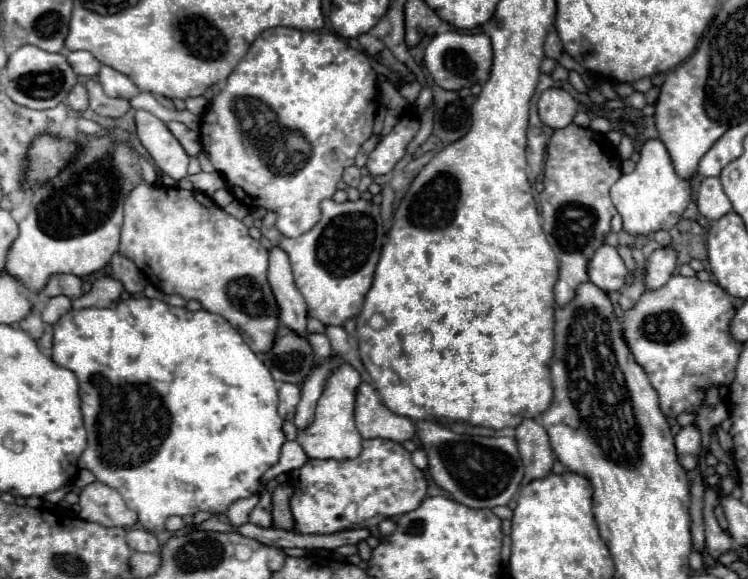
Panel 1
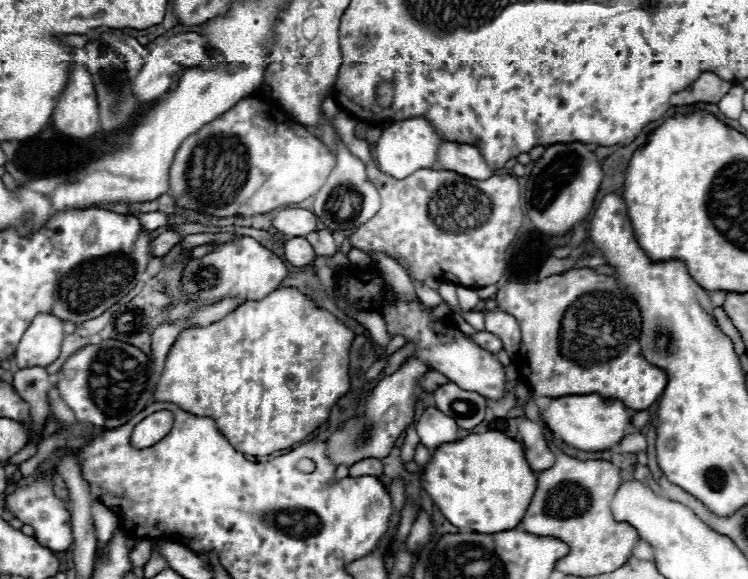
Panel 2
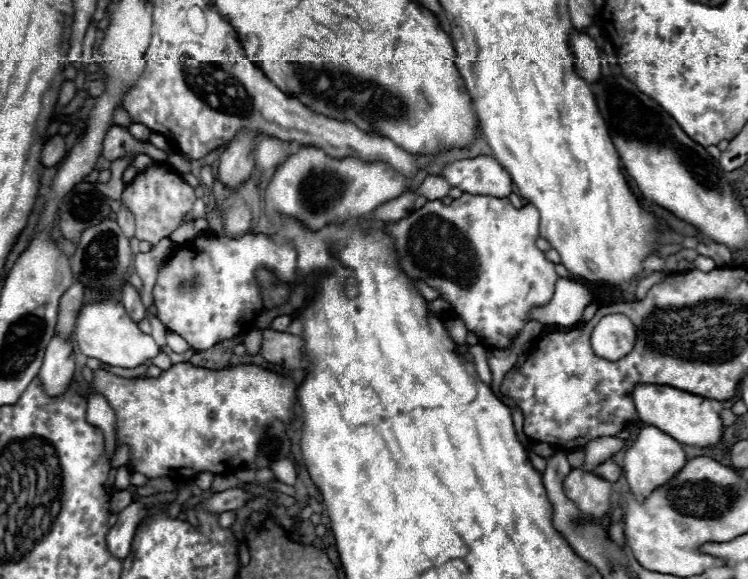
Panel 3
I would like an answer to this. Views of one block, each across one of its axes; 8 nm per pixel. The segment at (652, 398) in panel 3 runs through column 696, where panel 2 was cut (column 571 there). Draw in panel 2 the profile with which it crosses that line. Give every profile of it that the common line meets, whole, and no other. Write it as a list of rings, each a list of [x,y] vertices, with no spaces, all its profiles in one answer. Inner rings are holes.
[[[596,394],[584,396],[560,396],[550,402],[550,406],[542,412],[544,424],[552,430],[554,436],[564,440],[568,446],[586,450],[586,452],[606,452],[616,448],[624,436],[632,432],[632,410],[624,406],[620,400],[600,398]]]

